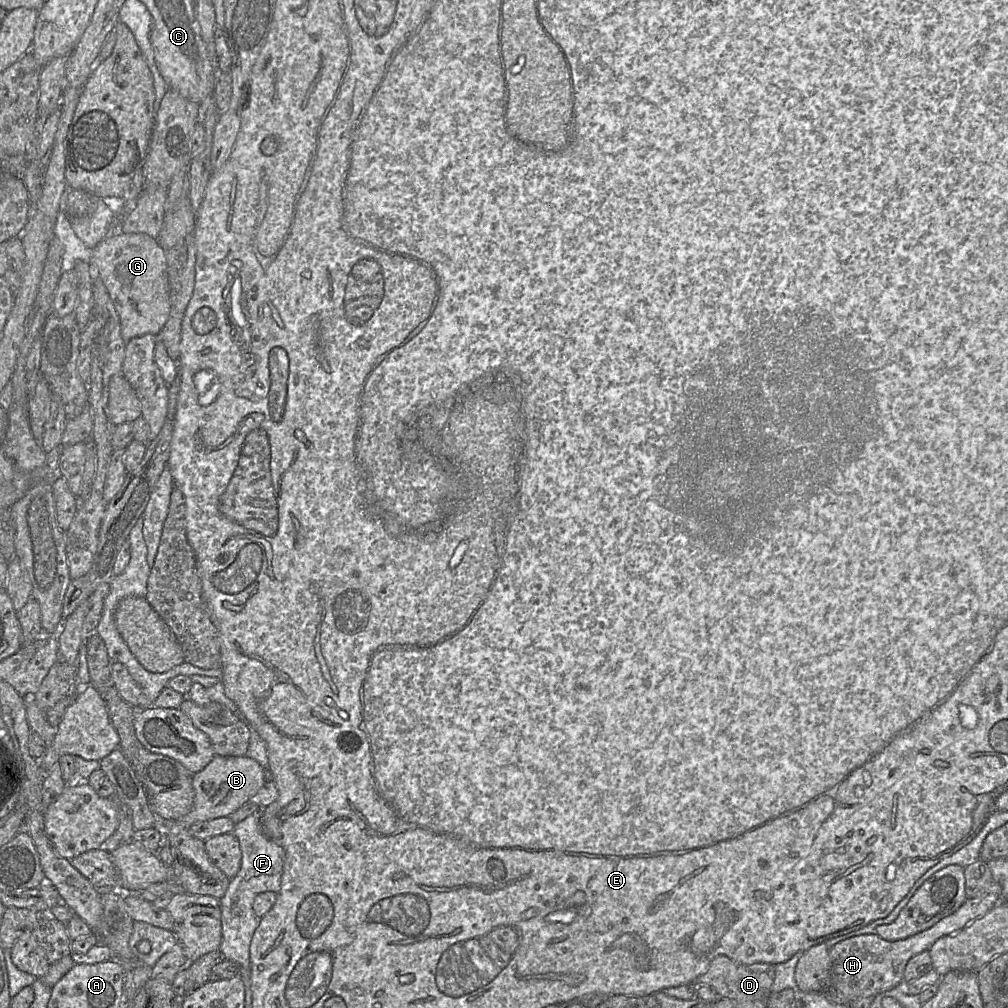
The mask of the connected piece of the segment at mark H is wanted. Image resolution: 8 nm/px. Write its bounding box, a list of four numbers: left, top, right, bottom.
[822,881,1001,1005]

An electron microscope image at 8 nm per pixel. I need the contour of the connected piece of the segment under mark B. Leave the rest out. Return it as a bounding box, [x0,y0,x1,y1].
[161,755,265,836]

